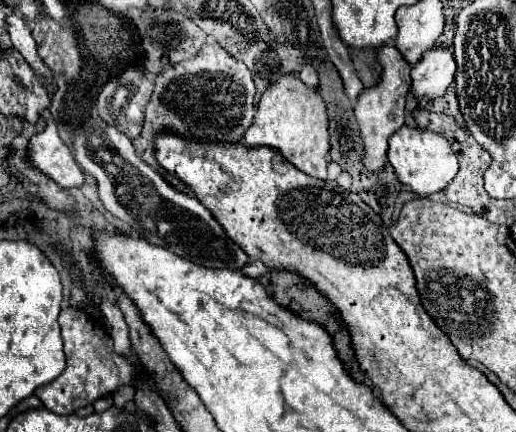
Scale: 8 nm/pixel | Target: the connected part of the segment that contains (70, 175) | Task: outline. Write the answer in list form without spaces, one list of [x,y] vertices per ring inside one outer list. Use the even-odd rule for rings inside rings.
[[[63,75],[57,80],[57,86],[58,90],[49,108],[52,118],[47,121],[43,133],[29,137],[25,163],[53,179],[59,187],[73,189],[83,185],[83,173],[69,147],[59,139],[58,129],[55,129],[55,117],[61,109],[62,99],[67,90]]]

